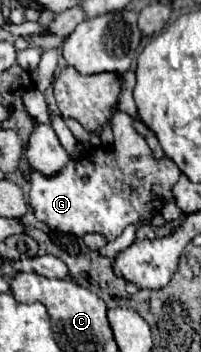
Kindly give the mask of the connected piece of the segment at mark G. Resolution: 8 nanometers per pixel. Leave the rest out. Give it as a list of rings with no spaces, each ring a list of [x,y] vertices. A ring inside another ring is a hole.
[[[115,112],[113,144],[85,150],[79,158],[71,158],[65,168],[53,176],[45,176],[37,170],[31,174],[29,206],[37,220],[49,228],[85,236],[101,234],[109,242],[115,240],[129,224],[149,226],[151,218],[161,212],[165,202],[173,202],[171,188],[179,180],[181,172],[169,158],[155,158],[145,138],[131,126],[131,116]],[[129,166],[129,168],[127,168]]]

